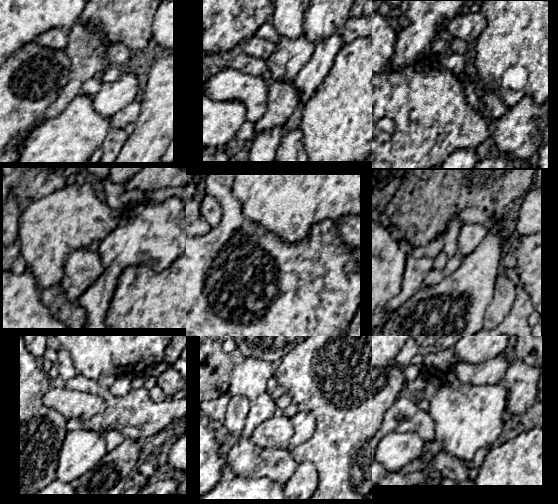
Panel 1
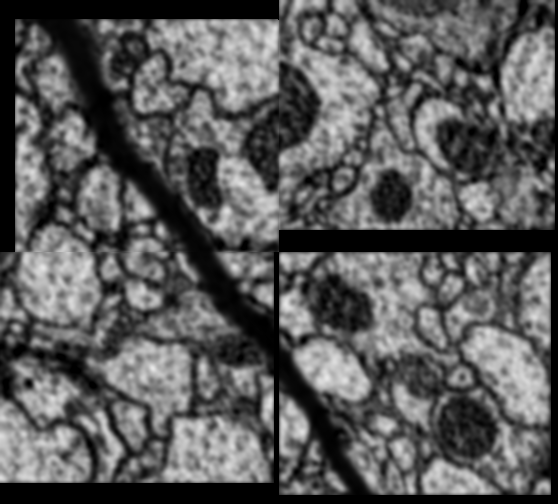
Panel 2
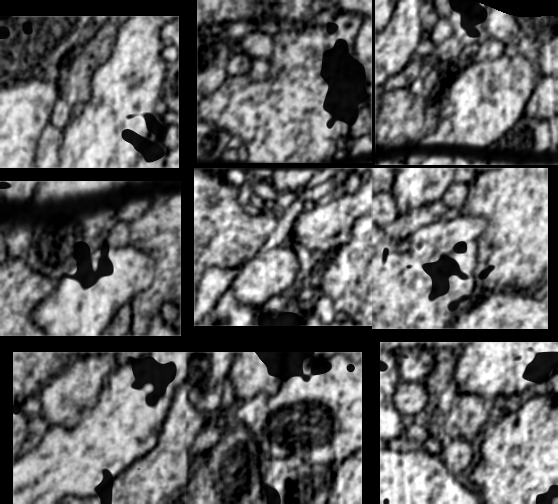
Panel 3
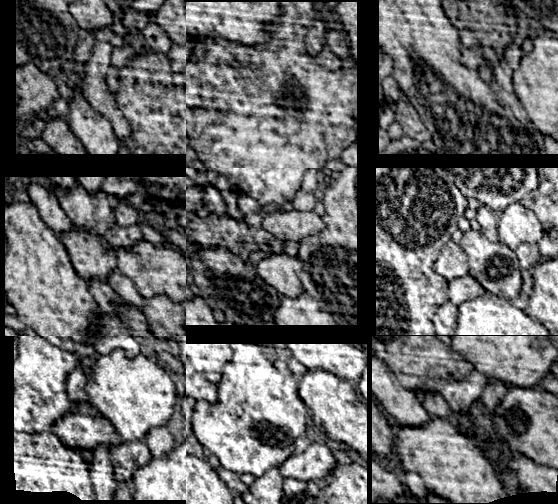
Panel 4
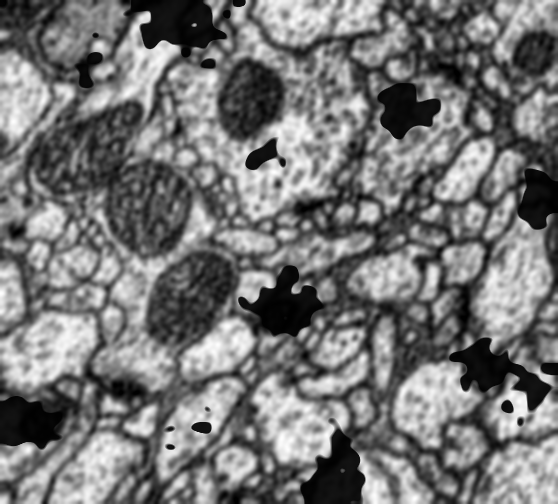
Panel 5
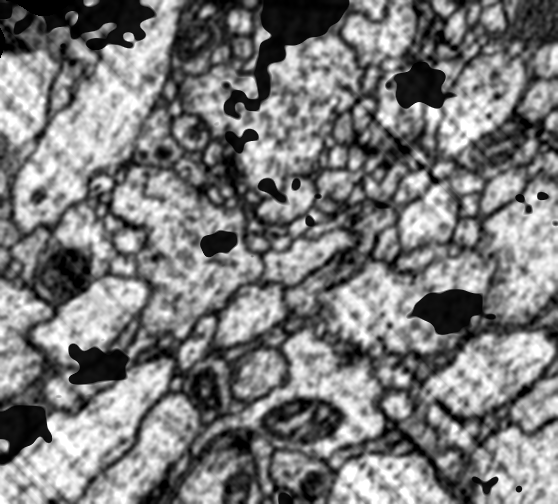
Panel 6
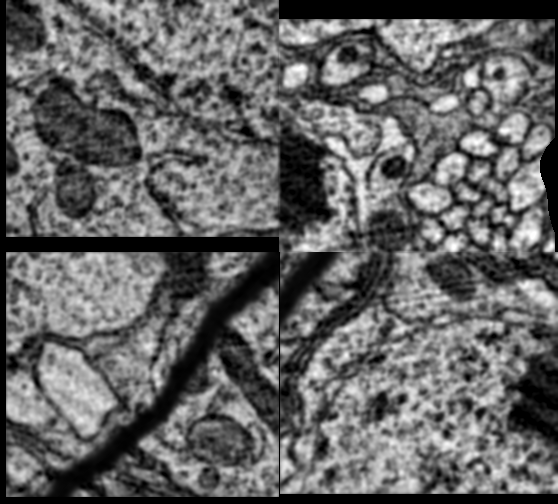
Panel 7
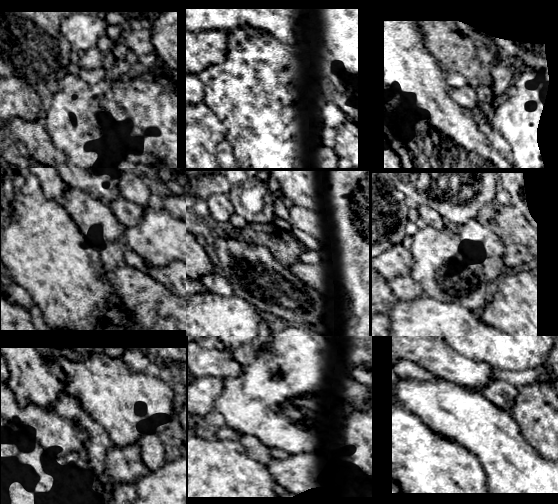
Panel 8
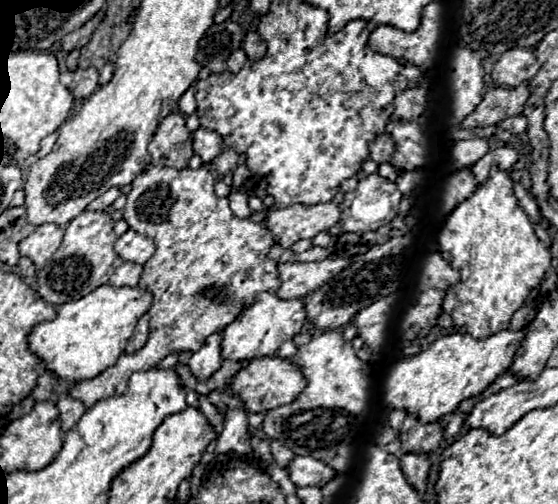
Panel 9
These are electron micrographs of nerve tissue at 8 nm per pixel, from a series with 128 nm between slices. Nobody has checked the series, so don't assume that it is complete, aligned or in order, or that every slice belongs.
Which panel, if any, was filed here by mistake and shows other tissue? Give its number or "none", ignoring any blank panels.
7

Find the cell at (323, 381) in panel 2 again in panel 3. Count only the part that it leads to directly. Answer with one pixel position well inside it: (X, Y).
(270, 273)

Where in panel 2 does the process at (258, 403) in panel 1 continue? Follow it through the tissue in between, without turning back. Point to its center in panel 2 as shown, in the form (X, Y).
(477, 274)

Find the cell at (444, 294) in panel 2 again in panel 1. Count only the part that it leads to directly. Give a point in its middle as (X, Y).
(275, 433)

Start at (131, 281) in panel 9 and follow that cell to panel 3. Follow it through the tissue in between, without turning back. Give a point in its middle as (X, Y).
(119, 237)

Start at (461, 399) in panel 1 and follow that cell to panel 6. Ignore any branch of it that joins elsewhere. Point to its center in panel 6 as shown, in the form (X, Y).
(347, 399)

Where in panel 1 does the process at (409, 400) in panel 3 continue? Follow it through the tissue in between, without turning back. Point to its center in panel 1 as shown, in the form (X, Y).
(520, 380)

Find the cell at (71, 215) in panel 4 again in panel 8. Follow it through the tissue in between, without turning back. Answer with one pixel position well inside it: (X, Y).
(86, 171)

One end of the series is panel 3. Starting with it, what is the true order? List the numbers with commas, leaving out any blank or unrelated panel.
3, 6, 9, 8, 4, 5, 1, 2

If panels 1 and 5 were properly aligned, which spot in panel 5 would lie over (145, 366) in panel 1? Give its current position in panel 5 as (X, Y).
(311, 209)

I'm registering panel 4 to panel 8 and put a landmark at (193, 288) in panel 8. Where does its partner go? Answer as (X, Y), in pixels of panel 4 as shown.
(171, 298)

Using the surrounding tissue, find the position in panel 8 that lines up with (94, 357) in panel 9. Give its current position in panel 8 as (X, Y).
(479, 345)

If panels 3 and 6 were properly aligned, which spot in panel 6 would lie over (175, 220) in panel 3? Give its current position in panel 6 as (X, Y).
(182, 235)

